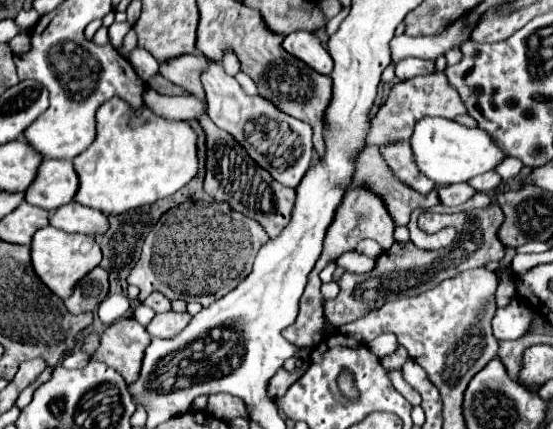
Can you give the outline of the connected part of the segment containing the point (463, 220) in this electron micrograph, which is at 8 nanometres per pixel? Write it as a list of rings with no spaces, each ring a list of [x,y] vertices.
[[[488,205],[484,209],[472,209],[468,213],[452,213],[452,215],[444,215],[444,213],[430,213],[428,215],[428,225],[434,225],[432,231],[438,231],[442,227],[454,225],[458,235],[454,239],[452,245],[438,249],[438,251],[402,251],[396,253],[400,257],[392,257],[394,253],[386,253],[382,257],[378,257],[376,267],[368,273],[344,273],[338,279],[340,285],[340,293],[336,299],[326,301],[324,303],[324,313],[330,319],[330,323],[334,327],[346,325],[350,321],[356,321],[360,317],[364,317],[366,313],[380,309],[384,303],[400,299],[400,297],[412,297],[412,295],[420,295],[428,289],[432,289],[434,285],[456,277],[458,273],[470,269],[470,267],[482,267],[488,261],[500,261],[504,257],[504,245],[498,239],[498,227],[504,221],[502,209],[498,205]]]

